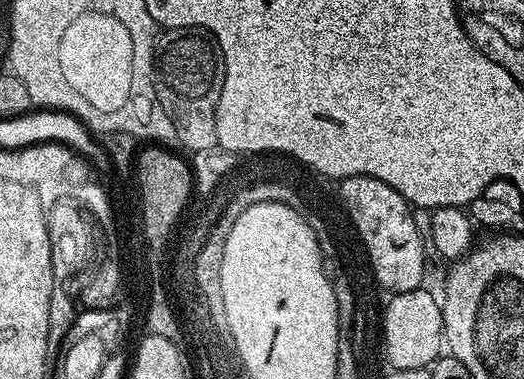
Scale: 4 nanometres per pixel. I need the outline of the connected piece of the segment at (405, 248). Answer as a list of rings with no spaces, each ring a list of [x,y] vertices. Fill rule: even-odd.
[[[368,176],[345,179],[340,191],[350,202],[350,210],[356,215],[358,227],[365,232],[366,243],[372,248],[381,289],[394,294],[419,289],[423,285],[422,277],[426,274],[427,247],[413,223],[410,203],[404,201],[400,192],[388,184]]]

